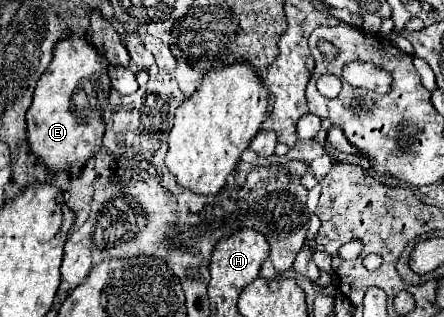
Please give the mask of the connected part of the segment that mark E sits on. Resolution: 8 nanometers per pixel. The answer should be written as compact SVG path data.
M65 37L61 39L53 49L53 61L49 63L47 71L41 75L33 103L27 111L27 139L31 143L31 153L43 161L51 171L55 169L71 169L73 165L83 167L99 149L101 149L101 137L105 133L105 121L103 111L109 99L111 81L107 75L107 59L99 55L99 51L83 37Z

